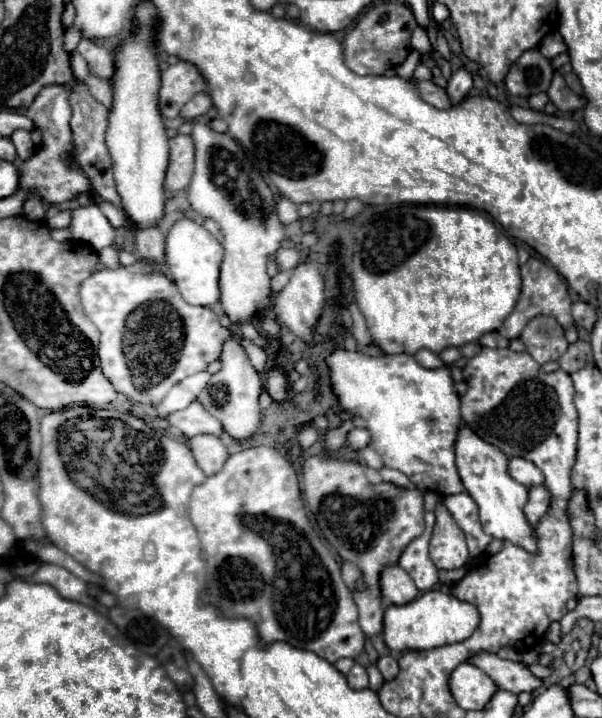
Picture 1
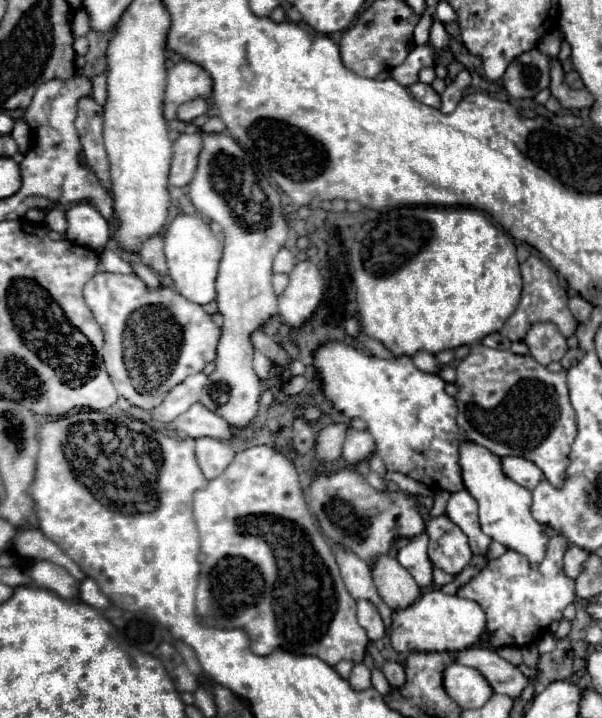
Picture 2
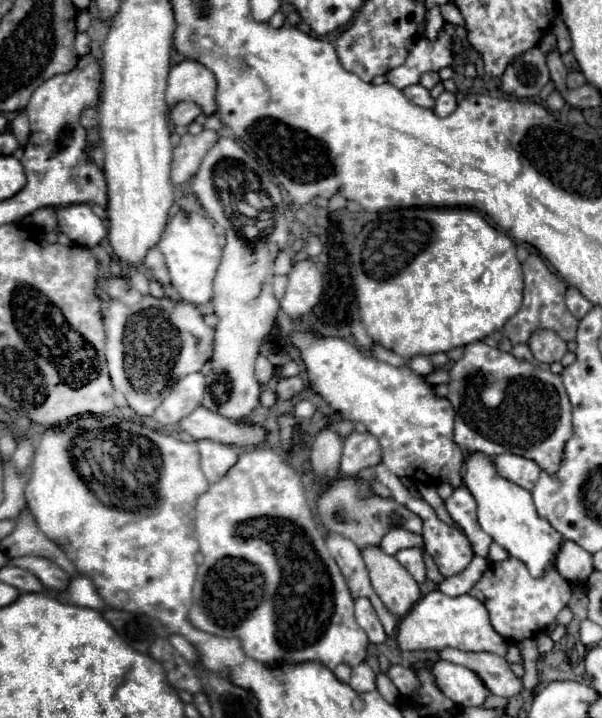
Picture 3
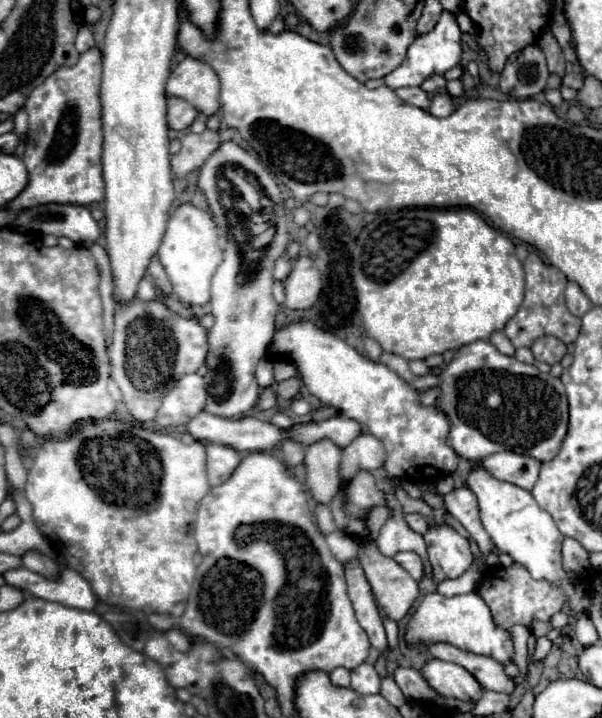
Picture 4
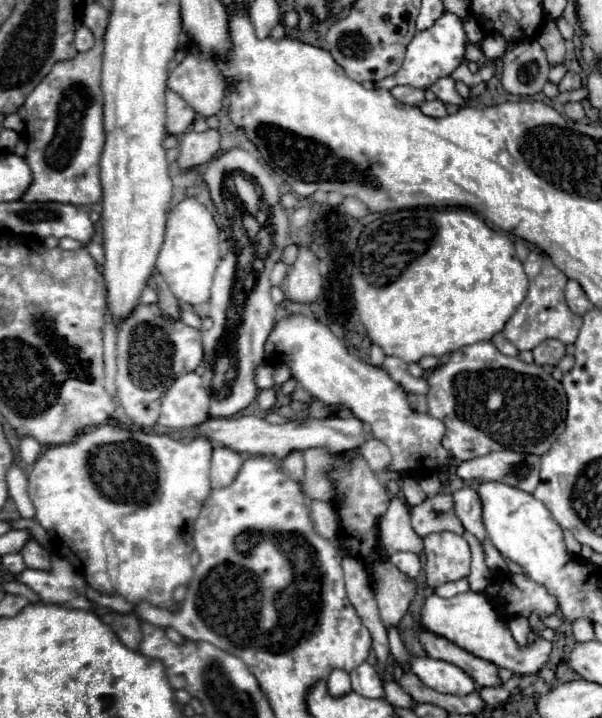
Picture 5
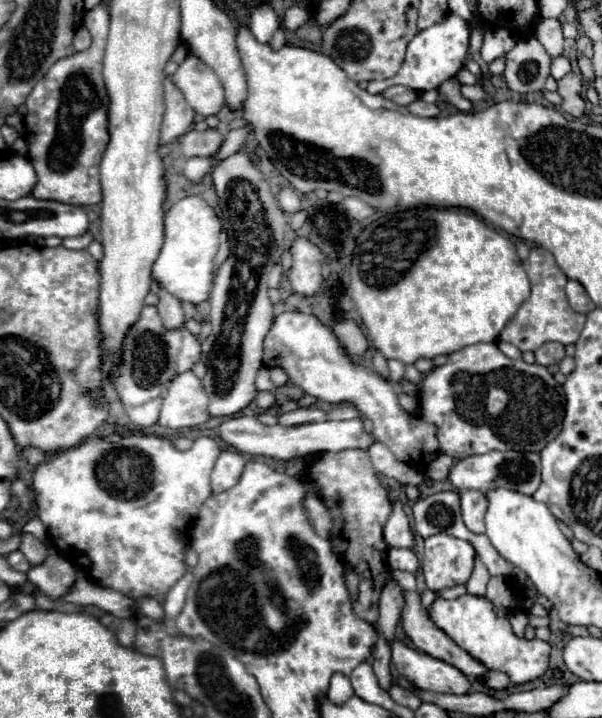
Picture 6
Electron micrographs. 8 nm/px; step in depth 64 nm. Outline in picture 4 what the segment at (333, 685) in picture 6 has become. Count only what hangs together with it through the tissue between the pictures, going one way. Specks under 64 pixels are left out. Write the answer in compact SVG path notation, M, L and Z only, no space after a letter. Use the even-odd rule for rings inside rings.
M336 668L336 670L330 674L330 680L332 680L334 686L348 688L348 686L350 686L350 670L346 670L346 668Z

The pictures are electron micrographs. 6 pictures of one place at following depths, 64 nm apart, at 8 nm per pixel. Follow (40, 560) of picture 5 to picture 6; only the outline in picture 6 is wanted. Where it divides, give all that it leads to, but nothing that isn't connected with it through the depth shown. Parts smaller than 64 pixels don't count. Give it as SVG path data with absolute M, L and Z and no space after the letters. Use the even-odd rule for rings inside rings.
M22 532L20 534L20 552L28 558L28 562L34 566L34 564L42 564L44 558L48 556L48 548L46 544L42 544L36 536L28 534L28 532Z

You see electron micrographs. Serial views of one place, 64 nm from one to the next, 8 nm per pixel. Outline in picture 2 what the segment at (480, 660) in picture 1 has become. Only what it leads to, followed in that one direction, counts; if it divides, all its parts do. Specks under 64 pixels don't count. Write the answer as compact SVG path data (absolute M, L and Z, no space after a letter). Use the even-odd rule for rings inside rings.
M470 648L462 652L454 652L454 658L462 666L476 668L488 680L488 684L496 694L518 698L528 684L528 678L508 660L500 658L496 650Z

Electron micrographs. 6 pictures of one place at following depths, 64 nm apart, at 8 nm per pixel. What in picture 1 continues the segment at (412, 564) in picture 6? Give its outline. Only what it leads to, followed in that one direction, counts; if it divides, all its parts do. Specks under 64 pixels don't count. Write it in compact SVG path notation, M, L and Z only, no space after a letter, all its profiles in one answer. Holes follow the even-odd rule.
M426 512L424 521L424 532L404 548L404 552L400 556L402 560L398 560L402 564L402 568L412 576L418 590L422 590L422 592L432 590L438 584L438 568L432 564L432 560L428 556L432 524L435 524L436 521L434 512Z

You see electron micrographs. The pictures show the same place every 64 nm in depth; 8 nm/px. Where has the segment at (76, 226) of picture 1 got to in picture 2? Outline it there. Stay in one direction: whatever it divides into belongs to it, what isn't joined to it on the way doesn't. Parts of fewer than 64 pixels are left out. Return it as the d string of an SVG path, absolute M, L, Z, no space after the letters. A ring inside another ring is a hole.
M74 204L64 212L68 222L68 240L92 248L102 250L110 240L110 224L102 218L102 214L92 204Z

